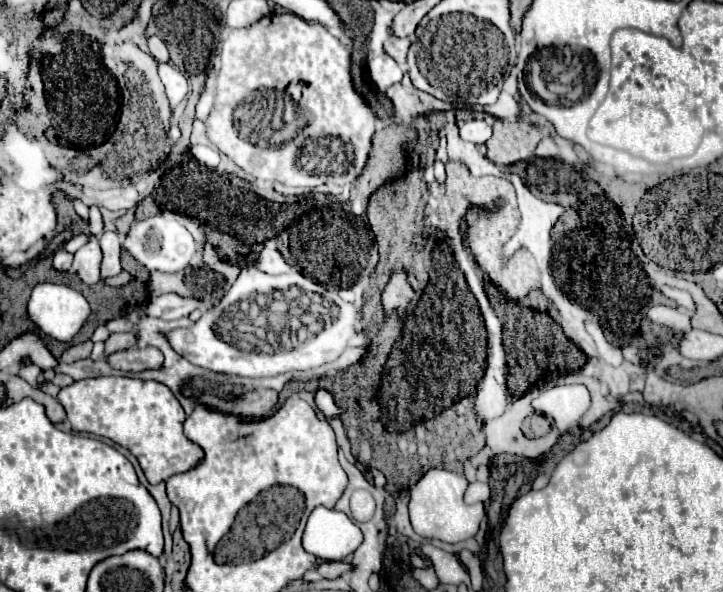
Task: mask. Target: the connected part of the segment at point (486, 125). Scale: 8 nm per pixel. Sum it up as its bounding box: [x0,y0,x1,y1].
[460,118,492,144]

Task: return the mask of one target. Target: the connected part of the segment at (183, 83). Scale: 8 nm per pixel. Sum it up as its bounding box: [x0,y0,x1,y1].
[158,62,190,112]

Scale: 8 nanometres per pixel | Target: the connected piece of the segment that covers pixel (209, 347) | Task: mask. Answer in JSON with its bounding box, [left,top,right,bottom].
[166,266,362,376]

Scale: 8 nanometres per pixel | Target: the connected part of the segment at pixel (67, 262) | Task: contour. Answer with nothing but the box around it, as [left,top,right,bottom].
[54,248,72,270]

